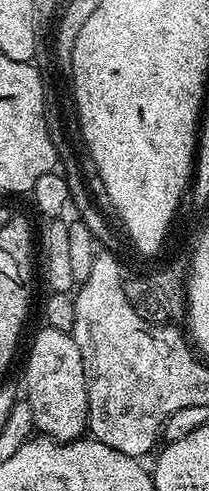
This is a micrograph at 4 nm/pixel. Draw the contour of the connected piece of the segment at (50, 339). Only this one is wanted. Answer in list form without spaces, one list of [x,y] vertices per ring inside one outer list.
[[[42,326],[34,336],[30,357],[26,360],[24,398],[32,410],[35,429],[43,437],[65,442],[77,440],[87,431],[90,418],[84,362],[71,333]]]

